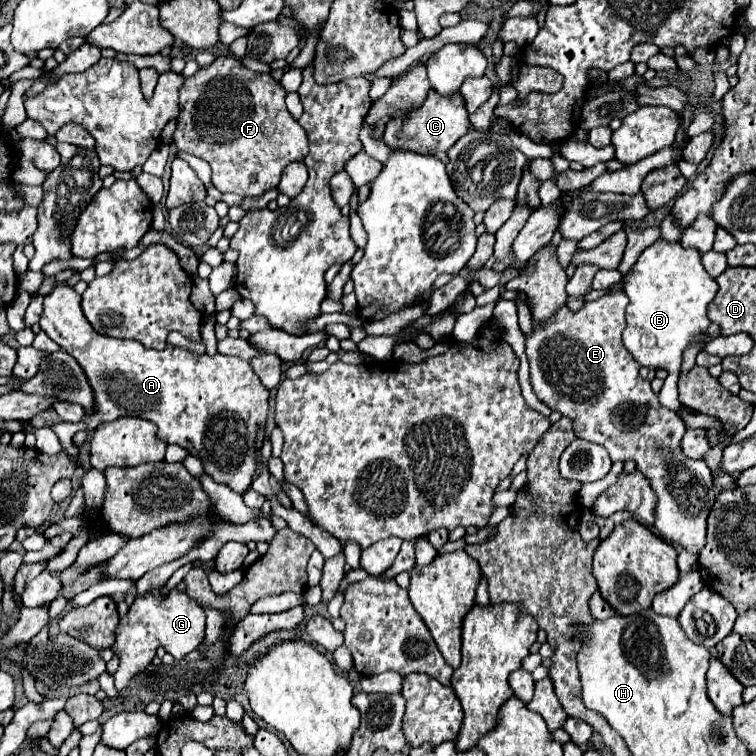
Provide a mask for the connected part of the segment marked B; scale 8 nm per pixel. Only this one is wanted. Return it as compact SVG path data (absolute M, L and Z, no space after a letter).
M661 239L639 255L637 263L631 267L625 279L629 305L623 343L637 363L651 369L667 369L669 375L658 399L661 406L677 412L681 407L677 381L683 353L687 347L701 345L705 341L707 329L711 325L707 319L707 307L715 299L719 285L703 269L699 251L685 249L681 243L667 243Z

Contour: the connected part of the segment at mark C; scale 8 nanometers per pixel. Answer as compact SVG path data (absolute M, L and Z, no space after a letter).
M429 91L425 103L421 109L413 111L405 119L391 119L385 127L383 141L391 149L405 149L405 151L415 151L415 153L437 153L441 161L447 161L447 149L455 145L457 139L461 139L469 129L469 115L465 111L465 103L461 95L455 97L443 97L437 95L435 91Z

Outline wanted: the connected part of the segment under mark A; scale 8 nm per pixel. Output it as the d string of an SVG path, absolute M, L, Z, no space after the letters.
M59 283L43 303L41 329L71 353L91 377L95 387L95 415L79 423L79 429L95 429L99 423L125 415L143 417L159 427L159 439L185 447L199 457L207 475L245 493L257 471L253 451L257 425L267 419L269 391L261 385L253 367L229 355L193 355L187 349L167 345L163 351L145 349L139 341L99 335L81 311L81 295Z

